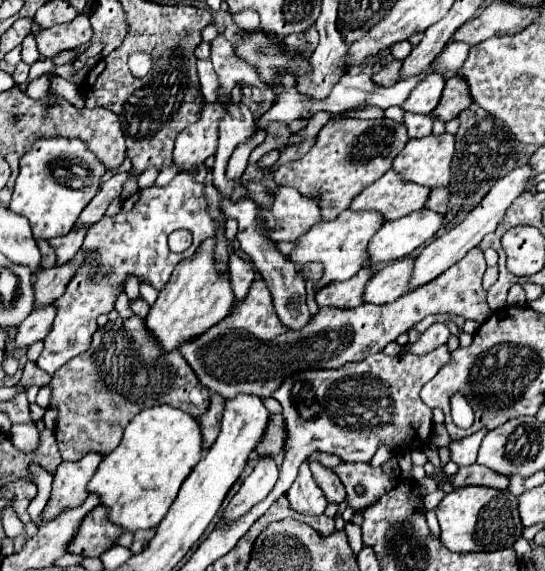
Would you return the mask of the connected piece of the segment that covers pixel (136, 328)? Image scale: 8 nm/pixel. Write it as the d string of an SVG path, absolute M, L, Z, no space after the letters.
M133 315L125 321L121 317L109 321L105 327L97 329L89 351L75 357L75 361L65 363L51 381L51 407L59 409L55 435L63 461L79 461L87 453L111 453L121 443L127 423L153 405L167 403L195 419L201 417L207 403L201 407L201 403L191 401L189 393L195 387L201 387L201 383L193 369L189 369L189 363L179 351L165 353L159 349L143 327L141 317Z

